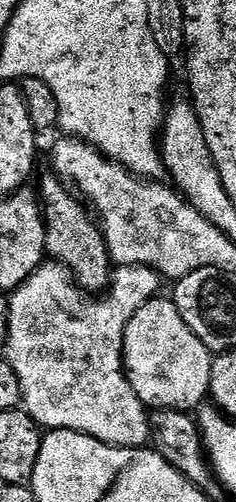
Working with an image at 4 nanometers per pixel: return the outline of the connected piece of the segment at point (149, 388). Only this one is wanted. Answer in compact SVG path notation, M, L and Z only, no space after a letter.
M155 298L144 306L140 306L140 310L136 310L136 314L132 314L132 318L124 330L122 362L126 369L126 376L130 379L132 390L136 390L136 394L142 399L143 404L151 409L194 410L207 399L210 391L212 353L204 346L204 342L200 342L200 338L196 338L196 334L192 334L192 330L184 322L184 318L180 318L180 310L176 310L173 299L162 299Z

